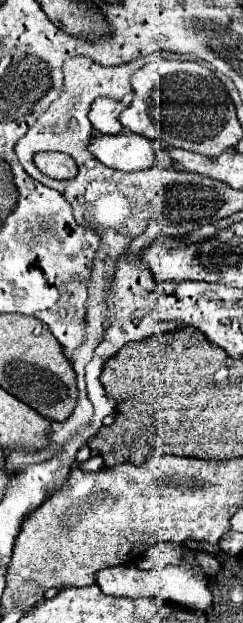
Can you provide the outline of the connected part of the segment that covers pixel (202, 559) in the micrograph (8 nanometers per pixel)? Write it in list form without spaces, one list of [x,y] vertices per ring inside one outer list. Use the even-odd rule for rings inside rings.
[[[196,551],[196,563],[204,569],[204,575],[206,575],[206,577],[214,575],[214,573],[220,569],[220,561],[218,561],[214,555],[208,555],[208,553]]]

